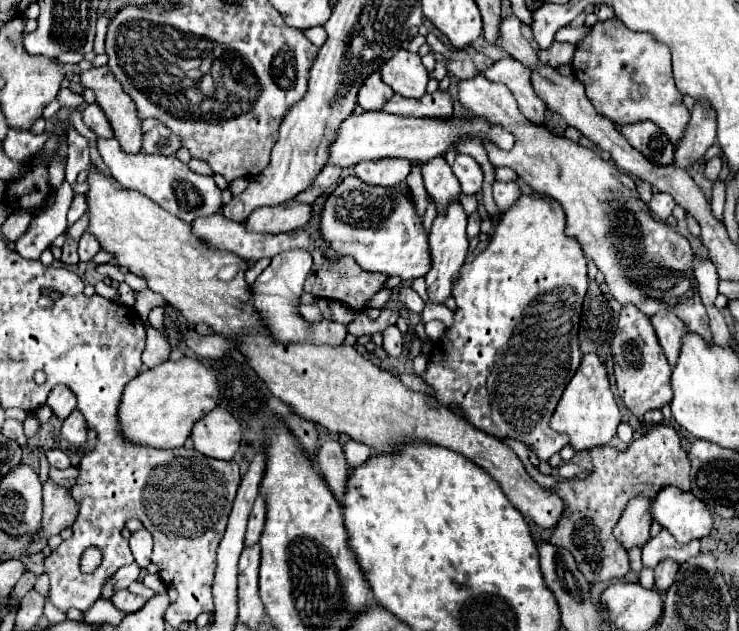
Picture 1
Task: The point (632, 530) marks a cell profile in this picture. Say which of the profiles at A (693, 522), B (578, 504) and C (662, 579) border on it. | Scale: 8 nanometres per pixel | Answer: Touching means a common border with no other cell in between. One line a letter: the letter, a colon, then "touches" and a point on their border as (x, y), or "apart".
A: touches (650, 510)
B: touches (619, 518)
C: apart

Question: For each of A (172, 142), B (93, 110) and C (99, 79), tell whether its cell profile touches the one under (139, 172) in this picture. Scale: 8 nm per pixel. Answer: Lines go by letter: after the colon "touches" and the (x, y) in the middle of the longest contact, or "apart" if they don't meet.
A: touches (158, 152)
B: touches (106, 138)
C: touches (123, 148)

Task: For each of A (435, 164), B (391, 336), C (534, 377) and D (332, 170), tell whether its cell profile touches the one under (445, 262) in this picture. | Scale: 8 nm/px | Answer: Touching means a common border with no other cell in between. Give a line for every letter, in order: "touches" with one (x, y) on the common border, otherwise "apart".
A: touches (448, 205)
B: apart
C: touches (456, 277)
D: apart

